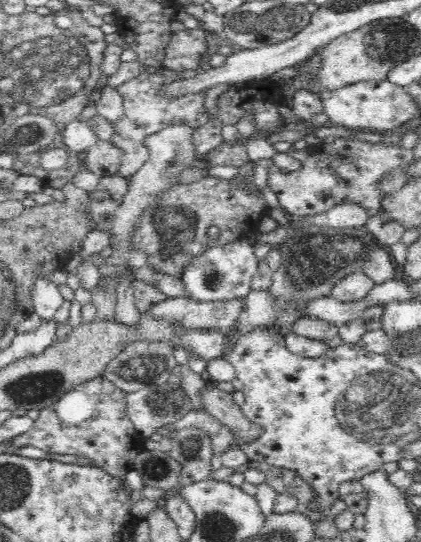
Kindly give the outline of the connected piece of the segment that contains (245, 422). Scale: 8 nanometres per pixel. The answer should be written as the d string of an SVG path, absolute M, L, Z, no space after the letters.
M210 383L201 391L201 404L212 416L215 424L228 435L235 447L243 449L245 444L255 442L261 436L262 428L243 415L241 407L232 399L232 393L214 388Z

